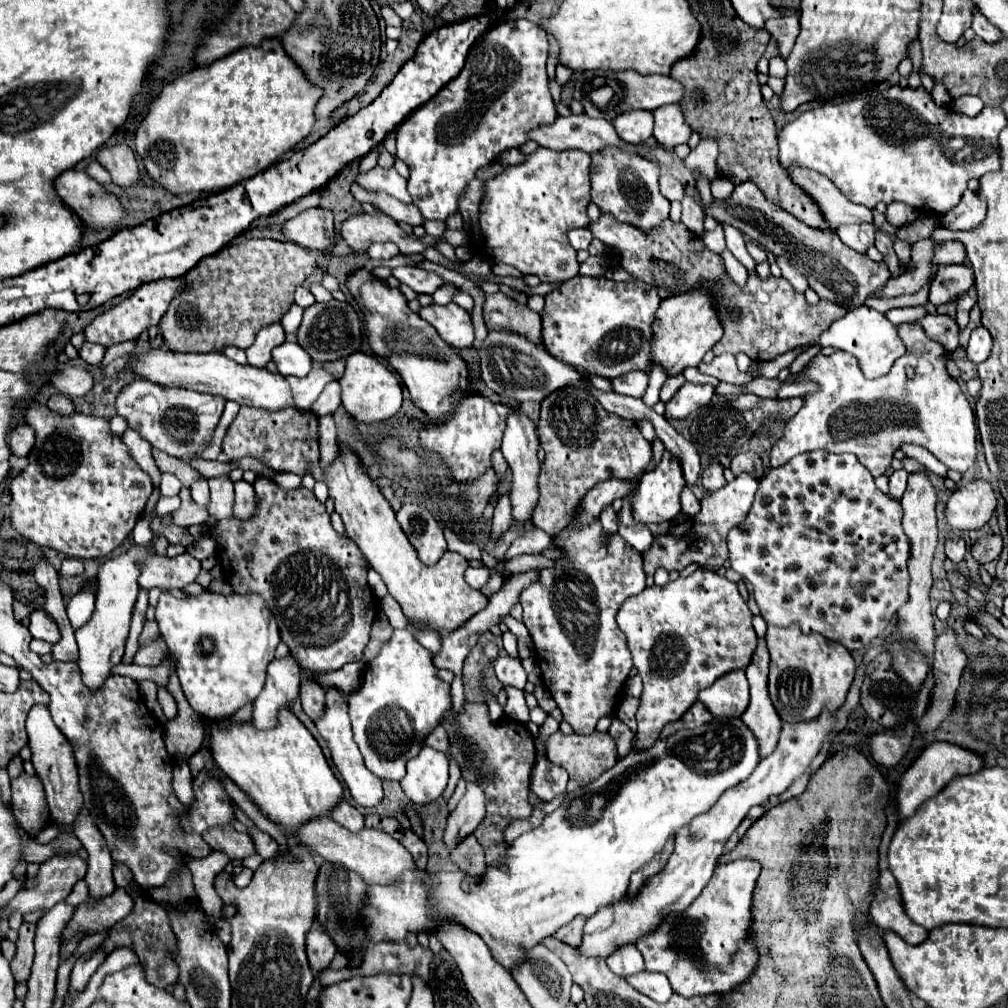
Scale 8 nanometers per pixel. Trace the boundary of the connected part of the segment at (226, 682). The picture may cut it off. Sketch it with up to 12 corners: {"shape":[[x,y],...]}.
{"shape":[[162,591],[156,621],[198,715],[262,691],[280,633],[258,595]]}

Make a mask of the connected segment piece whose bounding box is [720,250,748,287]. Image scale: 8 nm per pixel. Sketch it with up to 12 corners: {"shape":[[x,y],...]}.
{"shape":[[729,250],[720,255],[730,277],[739,287],[748,279],[747,269]]}

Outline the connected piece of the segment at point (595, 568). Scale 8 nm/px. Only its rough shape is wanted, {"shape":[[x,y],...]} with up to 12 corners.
{"shape":[[580,523],[522,591],[546,689],[578,735],[632,669],[614,617],[642,555]]}

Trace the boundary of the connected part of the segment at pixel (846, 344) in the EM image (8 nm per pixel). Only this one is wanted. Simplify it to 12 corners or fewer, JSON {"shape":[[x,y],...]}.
{"shape":[[856,307],[818,345],[858,357],[866,377],[906,353],[896,327]]}

